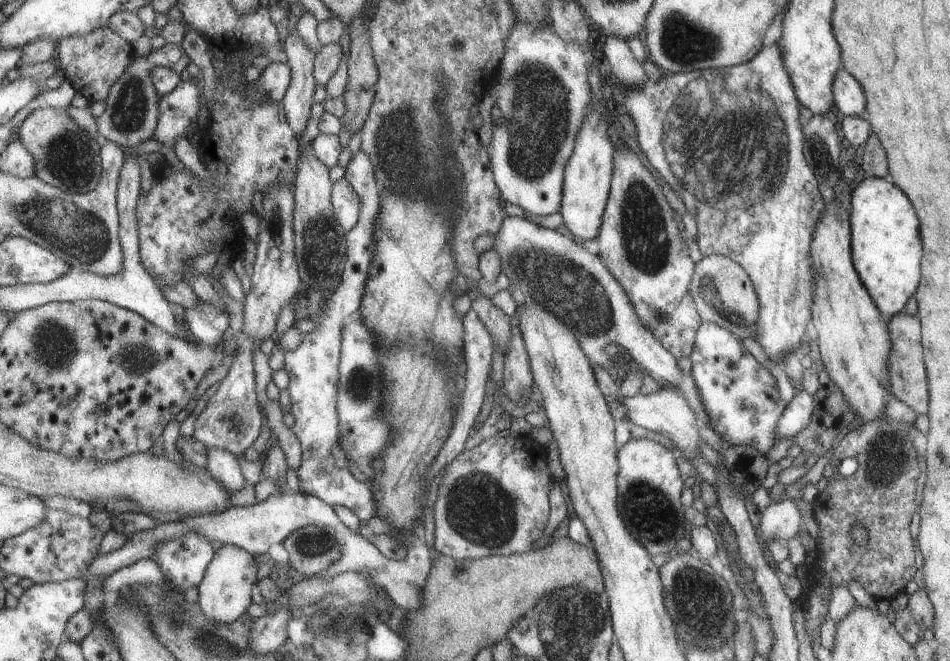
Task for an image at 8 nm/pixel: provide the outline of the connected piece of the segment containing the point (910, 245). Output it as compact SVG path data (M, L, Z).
M864 176L851 192L851 258L859 280L870 293L879 312L887 318L904 311L903 306L919 282L919 222L911 202L888 178Z

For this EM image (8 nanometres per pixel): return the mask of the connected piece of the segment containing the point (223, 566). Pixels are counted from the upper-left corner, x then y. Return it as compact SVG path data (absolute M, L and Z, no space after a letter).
M222 544L214 552L209 566L206 567L202 582L198 584L198 605L203 614L221 624L233 622L249 606L251 584L255 584L255 562L253 555L237 545Z

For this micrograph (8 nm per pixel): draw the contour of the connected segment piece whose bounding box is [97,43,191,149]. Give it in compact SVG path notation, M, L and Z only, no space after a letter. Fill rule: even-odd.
M167 43L164 47L142 57L134 56L127 70L111 87L105 101L103 114L97 118L103 141L115 141L124 148L139 148L143 142L154 138L160 121L161 94L154 85L152 72L155 68L167 67L174 71L189 68L191 57L181 43Z

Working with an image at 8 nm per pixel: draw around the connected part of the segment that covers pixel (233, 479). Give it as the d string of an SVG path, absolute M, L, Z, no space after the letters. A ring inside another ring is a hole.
M205 448L206 466L208 473L231 494L246 486L239 471L239 461L227 451L220 448Z

